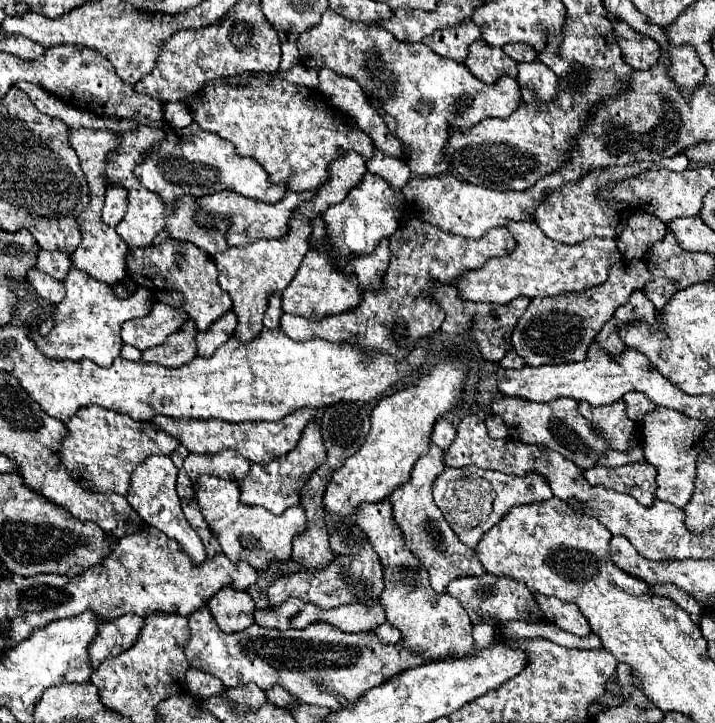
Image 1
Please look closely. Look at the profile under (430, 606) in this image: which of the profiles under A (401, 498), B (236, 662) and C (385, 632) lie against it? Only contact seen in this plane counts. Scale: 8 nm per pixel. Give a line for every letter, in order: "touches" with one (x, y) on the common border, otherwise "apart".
A: touches (411, 550)
B: touches (411, 651)
C: touches (395, 628)

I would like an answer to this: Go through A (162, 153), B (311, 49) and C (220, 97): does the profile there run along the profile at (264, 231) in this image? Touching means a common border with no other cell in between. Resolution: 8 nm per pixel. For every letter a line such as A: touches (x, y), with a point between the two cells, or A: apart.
A: touches (244, 195)
B: apart
C: touches (302, 191)

